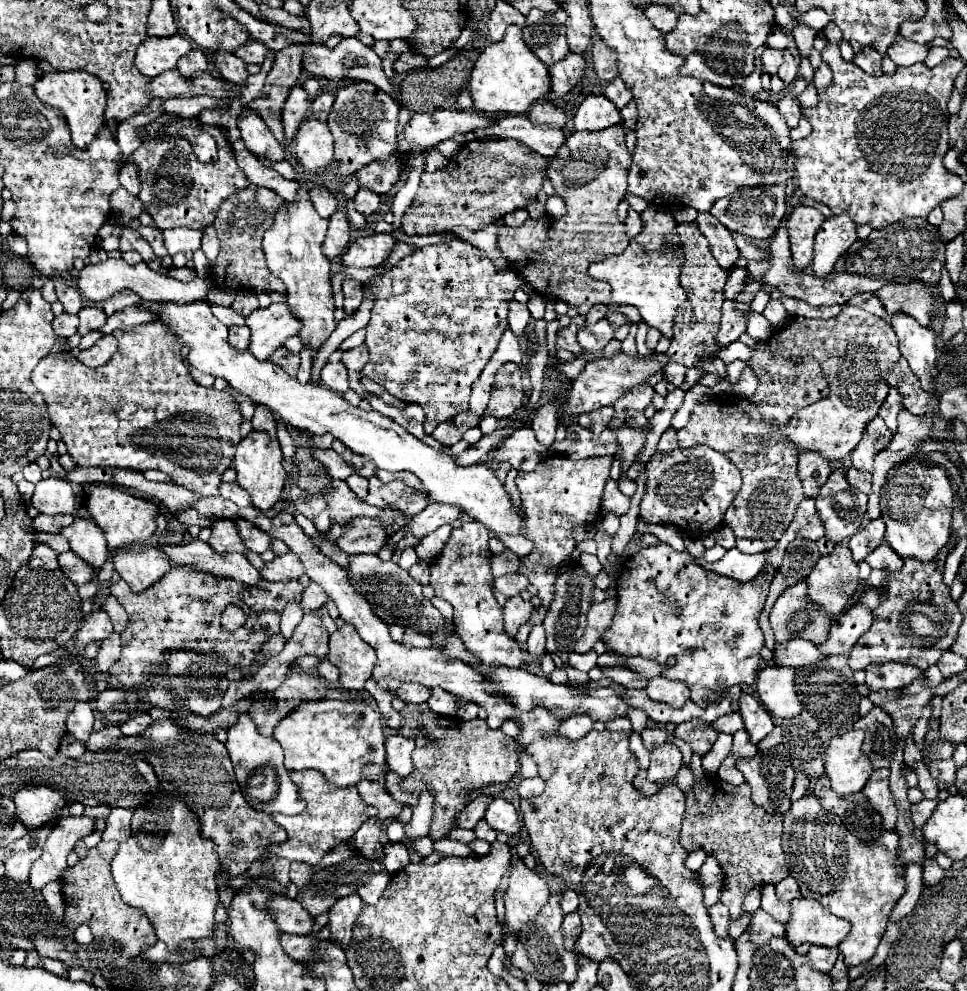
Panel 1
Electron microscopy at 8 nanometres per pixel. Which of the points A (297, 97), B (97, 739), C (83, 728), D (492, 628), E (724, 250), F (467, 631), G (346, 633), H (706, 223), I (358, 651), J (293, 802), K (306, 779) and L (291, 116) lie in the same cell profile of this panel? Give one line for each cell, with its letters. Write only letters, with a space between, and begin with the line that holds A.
A L
B
C
D F
E H
G I
J
K

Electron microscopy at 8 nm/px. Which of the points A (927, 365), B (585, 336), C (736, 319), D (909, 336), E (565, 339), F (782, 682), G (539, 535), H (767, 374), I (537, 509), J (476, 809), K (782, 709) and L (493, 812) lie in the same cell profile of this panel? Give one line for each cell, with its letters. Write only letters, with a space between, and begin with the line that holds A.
A D
B
C
E
F K
G I
H
J
L

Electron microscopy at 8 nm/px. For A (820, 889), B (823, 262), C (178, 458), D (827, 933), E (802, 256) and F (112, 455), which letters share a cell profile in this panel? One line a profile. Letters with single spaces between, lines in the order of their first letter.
A
B
C F
D
E

